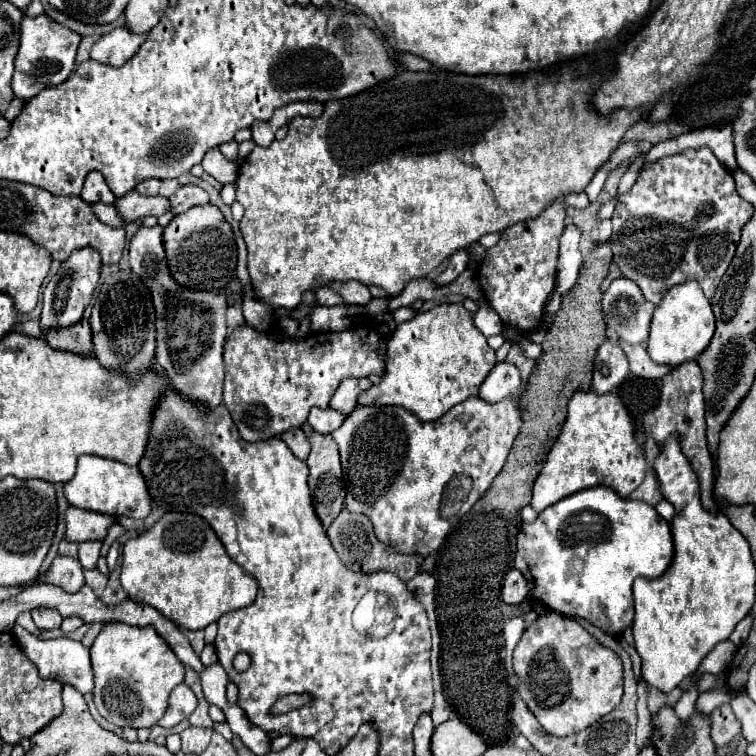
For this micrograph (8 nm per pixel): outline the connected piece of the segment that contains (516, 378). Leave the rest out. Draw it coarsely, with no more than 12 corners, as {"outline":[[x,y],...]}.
{"outline":[[496,363],[480,385],[480,399],[500,403],[522,393],[520,373]]}

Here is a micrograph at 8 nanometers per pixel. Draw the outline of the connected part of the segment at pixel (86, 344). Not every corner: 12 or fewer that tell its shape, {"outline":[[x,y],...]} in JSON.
{"outline":[[88,319],[50,331],[46,341],[56,351],[92,355]]}

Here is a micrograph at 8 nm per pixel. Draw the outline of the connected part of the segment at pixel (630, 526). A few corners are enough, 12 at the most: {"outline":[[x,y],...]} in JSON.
{"outline":[[608,487],[548,507],[514,567],[552,611],[610,635],[632,583],[674,559],[670,523]]}

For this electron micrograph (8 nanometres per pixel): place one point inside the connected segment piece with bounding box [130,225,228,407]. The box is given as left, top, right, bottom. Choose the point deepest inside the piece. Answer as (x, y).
(191, 325)

